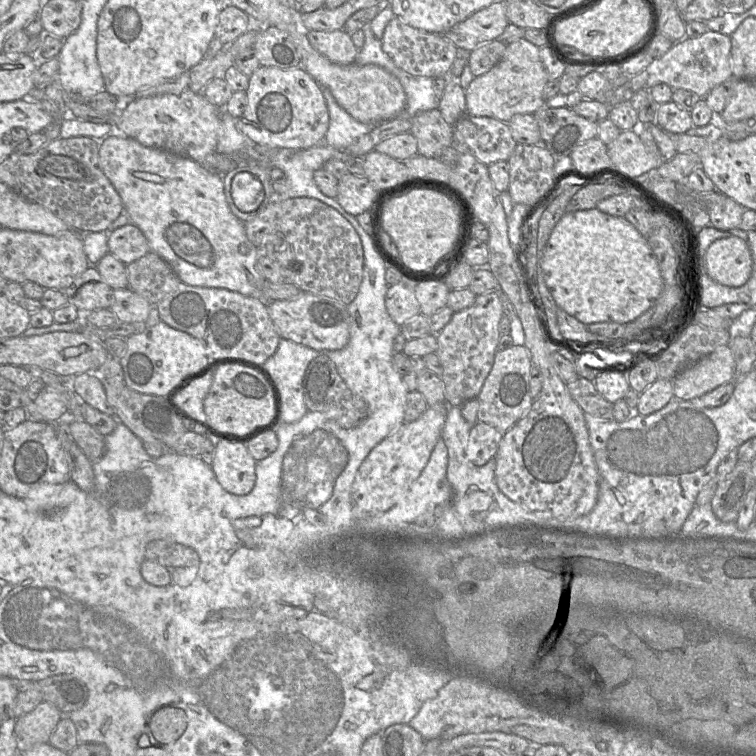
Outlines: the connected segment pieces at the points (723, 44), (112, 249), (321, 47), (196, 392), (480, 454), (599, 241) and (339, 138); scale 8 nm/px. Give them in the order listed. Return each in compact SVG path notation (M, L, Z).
M708 30L696 38L683 38L673 44L669 51L654 59L641 73L633 76L627 83L618 88L612 87L610 99L606 103L613 107L622 102L628 102L639 90L650 90L657 84L667 84L672 89L684 89L704 98L713 88L724 81L733 78L731 68L731 37L719 32Z
M132 223L109 233L107 243L109 253L125 265L133 263L151 251L143 232Z
M345 30L310 31L308 39L316 51L333 63L352 65L357 61L360 50L354 45L351 34Z
M215 371L194 380L189 386L173 395L169 401L180 411L181 416L207 424L204 400L210 390Z
M484 422L475 423L471 430L466 448L467 459L476 466L483 466L495 457L503 433Z
M593 208L565 213L554 227L548 242L535 258L536 277L542 272L557 307L583 324L628 323L645 313L662 292L659 264L647 239L625 218Z
M323 88L323 95L329 111L329 128L324 144L338 150L345 150L356 139L371 132L378 124L361 123L349 115L336 101L330 90Z

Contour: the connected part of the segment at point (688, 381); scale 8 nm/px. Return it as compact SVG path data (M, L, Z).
M730 346L718 347L673 379L674 398L699 398L722 384L734 381L735 366Z

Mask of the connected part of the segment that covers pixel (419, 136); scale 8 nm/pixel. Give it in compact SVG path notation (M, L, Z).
M438 109L419 113L411 120L410 133L417 139L419 155L438 159L444 149L452 146L454 126L445 121Z

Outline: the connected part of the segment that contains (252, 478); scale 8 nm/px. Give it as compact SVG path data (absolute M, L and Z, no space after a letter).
M216 441L211 468L227 492L238 496L250 493L256 481L256 463L246 445Z

